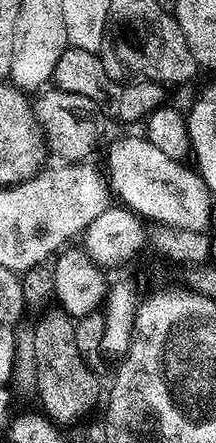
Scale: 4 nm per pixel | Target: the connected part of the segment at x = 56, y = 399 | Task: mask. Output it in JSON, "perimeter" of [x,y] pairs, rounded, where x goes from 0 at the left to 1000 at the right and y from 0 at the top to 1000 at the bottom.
{"perimeter":[[[241,691],[199,707],[148,749],[167,808],[167,853],[157,876],[185,883],[199,928],[227,941],[380,939],[426,916],[472,903],[449,833],[398,817],[380,790],[361,786],[352,722],[278,691]]]}

